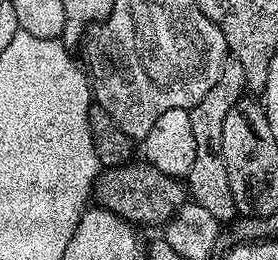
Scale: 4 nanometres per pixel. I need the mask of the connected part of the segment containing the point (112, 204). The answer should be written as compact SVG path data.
M127 162L114 168L104 168L96 179L94 200L99 207L118 214L134 226L157 224L163 226L186 203L186 188L177 177L162 174L147 162Z

